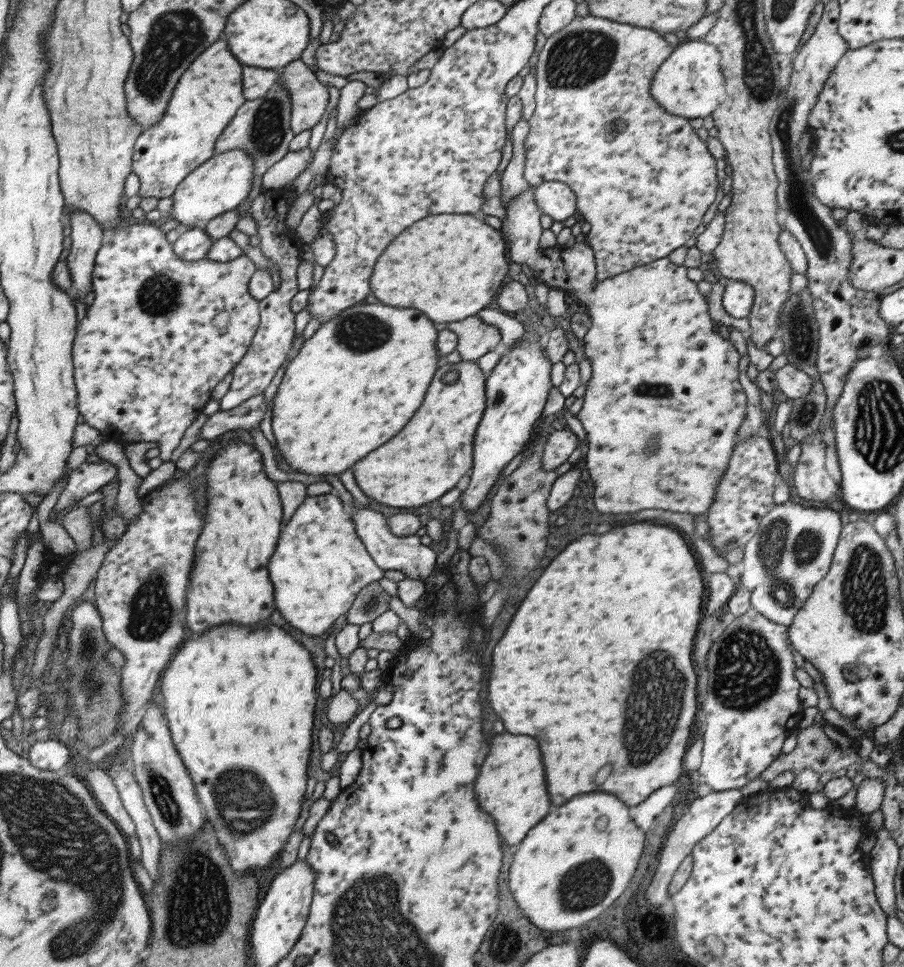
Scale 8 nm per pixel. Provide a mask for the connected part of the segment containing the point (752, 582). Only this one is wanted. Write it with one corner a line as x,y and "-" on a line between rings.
792,501
775,504
772,510
761,518
756,534
744,547
744,556
741,561
744,573
739,579
739,585
749,591
751,608
755,608
756,612
763,614
776,624
789,627
794,615
805,599
810,596
813,588
828,574
842,529
840,515
829,507
806,507

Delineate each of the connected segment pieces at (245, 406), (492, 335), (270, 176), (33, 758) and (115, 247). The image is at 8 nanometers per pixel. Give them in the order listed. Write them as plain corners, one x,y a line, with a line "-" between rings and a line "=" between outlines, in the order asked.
263,394
253,396
232,410
217,411
208,417
200,439
213,440
230,431
250,430
260,426
266,412
=
476,315
441,327
452,330
458,336
457,351
463,361
478,362
486,352
494,350
501,339
500,330
496,326
484,324
=
305,146
296,152
288,151
278,162
275,162
262,177
264,190
290,189
291,182
300,176
310,163
312,152
=
58,737
38,741
29,749
29,763
42,770
58,771
72,758
73,748
=
136,224
122,227
107,236
97,252
92,271
91,291
94,302
87,307
86,316
80,320
72,349
73,377
77,388
77,405
84,422
100,432
105,442
114,442
125,446
128,443
157,442
161,450
160,457
168,461
170,455
178,448
186,430
196,417
202,414
204,406
211,399
213,388
229,374
245,356
254,334
259,328
260,301
252,298
248,285
258,267
247,255
242,254
228,262
214,262
208,258
188,261
180,258
173,249
173,244
166,239
166,233
160,231
158,224

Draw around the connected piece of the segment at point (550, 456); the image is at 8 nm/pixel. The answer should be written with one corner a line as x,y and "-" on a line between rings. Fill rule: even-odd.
570,428
552,432
544,445
541,465
545,470
557,468
567,461
577,446
578,438

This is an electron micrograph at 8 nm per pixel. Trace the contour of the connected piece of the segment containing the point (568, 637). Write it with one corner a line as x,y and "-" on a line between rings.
644,522
616,528
604,536
586,534
578,538
548,564
548,568
530,588
528,596
516,610
506,634
500,638
500,642
492,652
486,688
488,688
488,706
500,716
506,732
524,734
538,740
552,804
564,804
576,794
594,792
598,786
598,792
610,792
618,796
624,804
636,806
660,788
677,782
682,775
683,758
690,740
690,728
698,710
696,674
692,666
692,644
702,616
702,602
704,602
704,582
696,558
688,548
688,544
684,542
684,538
670,528
652,526

